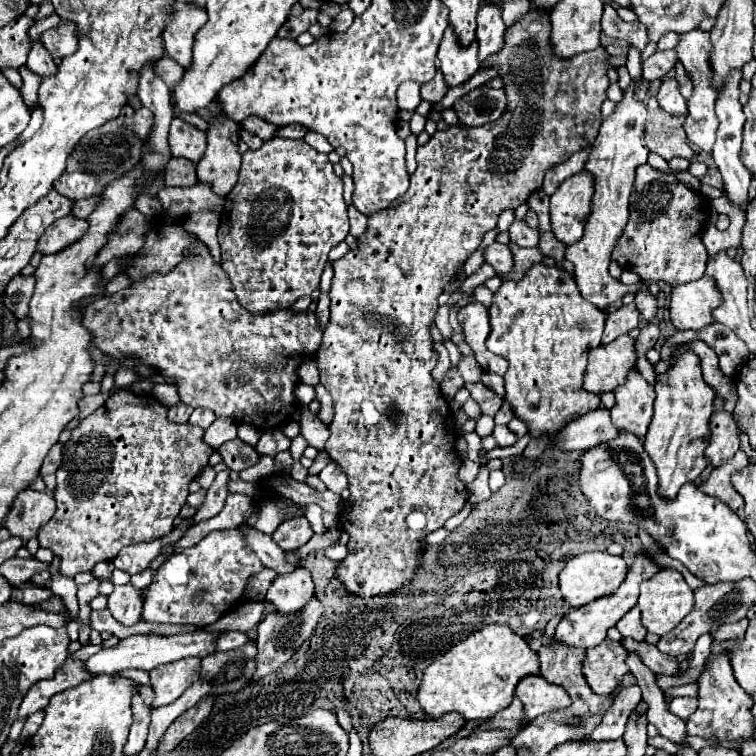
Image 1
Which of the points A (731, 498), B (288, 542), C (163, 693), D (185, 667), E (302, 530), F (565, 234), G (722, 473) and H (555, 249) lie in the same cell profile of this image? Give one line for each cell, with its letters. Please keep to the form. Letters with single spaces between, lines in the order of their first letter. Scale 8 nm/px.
A G
B E
C D
F
H

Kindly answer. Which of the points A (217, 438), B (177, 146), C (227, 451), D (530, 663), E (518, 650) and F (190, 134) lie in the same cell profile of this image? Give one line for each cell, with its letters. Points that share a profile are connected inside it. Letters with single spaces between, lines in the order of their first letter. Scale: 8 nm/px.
A
B F
C
D E

